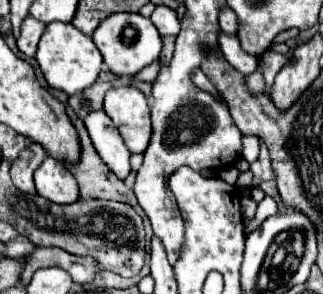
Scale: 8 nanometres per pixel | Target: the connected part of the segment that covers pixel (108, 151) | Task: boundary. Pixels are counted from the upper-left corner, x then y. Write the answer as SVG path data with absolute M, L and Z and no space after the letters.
M96 110L96 112L88 114L84 124L86 124L86 130L92 138L92 144L98 152L98 156L120 180L124 180L130 172L130 162L128 162L130 152L124 146L114 122L108 118L108 114L104 110Z

